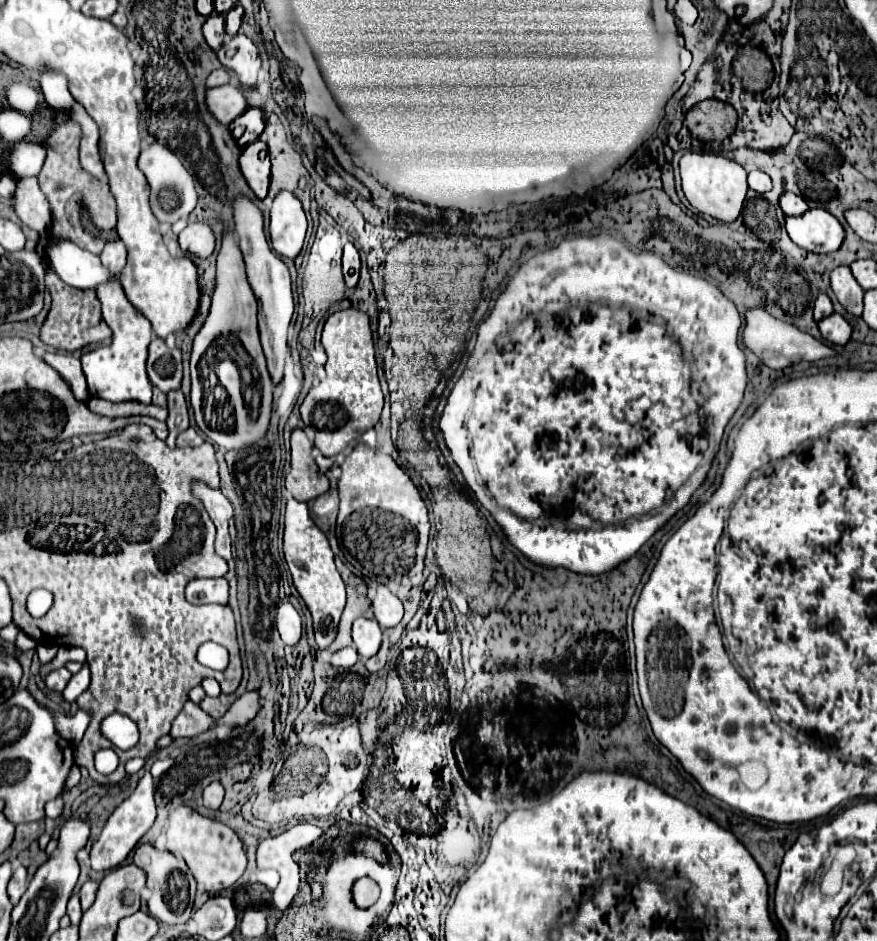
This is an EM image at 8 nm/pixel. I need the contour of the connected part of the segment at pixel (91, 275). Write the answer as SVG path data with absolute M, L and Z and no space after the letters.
M40 237L36 251L40 255L50 255L54 269L64 283L68 283L76 289L94 289L106 279L104 273L108 273L108 271L90 267L88 251L78 249L78 245L74 245L74 243L62 243L58 247L52 245L52 249L50 249L48 243L50 241L46 237Z

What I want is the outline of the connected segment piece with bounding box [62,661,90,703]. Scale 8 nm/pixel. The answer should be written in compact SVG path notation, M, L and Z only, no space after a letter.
M84 661L80 673L74 674L74 677L70 679L70 683L66 685L66 689L62 691L62 695L68 703L74 703L86 691L88 685L90 685L90 667L88 667L88 661Z

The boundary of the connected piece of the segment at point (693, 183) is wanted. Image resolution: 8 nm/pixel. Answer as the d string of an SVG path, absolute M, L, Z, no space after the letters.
M686 153L680 159L680 177L686 199L700 213L706 213L724 223L730 223L740 215L748 185L746 185L746 171L736 161L714 153Z

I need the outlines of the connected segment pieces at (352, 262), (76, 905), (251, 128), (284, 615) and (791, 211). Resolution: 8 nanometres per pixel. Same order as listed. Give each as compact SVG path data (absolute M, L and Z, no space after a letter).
M352 243L344 245L344 257L342 257L342 267L344 267L344 279L348 287L356 287L360 277L360 255Z
M72 895L70 901L68 901L68 917L72 919L74 925L80 923L80 917L82 917L82 909L80 909L80 899L78 895Z
M248 107L238 119L234 119L230 123L230 129L242 125L244 127L244 133L242 137L236 141L238 147L246 147L248 143L252 143L254 139L260 137L260 133L264 131L264 119L262 119L262 111L256 109L256 107Z
M284 601L278 605L276 627L278 627L278 633L286 645L296 645L300 641L302 621L300 621L300 615L290 601Z
M784 193L780 197L780 209L784 211L784 215L802 215L804 211L808 211L808 205L800 195Z

